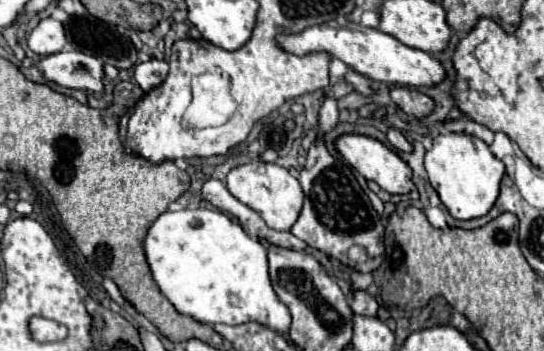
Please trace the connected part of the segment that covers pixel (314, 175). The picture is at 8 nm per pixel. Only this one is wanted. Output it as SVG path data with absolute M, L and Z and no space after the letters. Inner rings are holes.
M314 143L308 151L308 159L298 181L304 189L304 207L290 231L310 247L334 257L342 265L354 267L362 273L372 273L378 269L384 259L384 225L352 175L352 169L344 161L332 157L322 143ZM352 249L354 257L350 257Z

